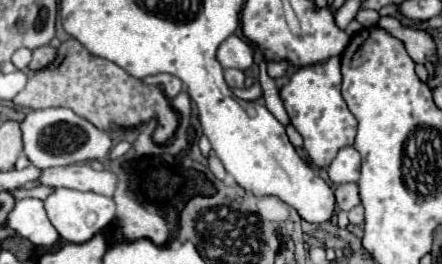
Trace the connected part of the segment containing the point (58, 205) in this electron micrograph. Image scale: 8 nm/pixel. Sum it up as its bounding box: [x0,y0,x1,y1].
[44,189,116,243]

